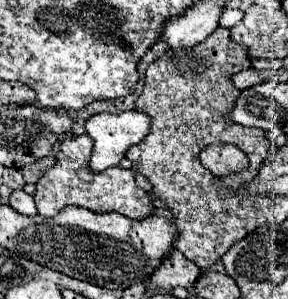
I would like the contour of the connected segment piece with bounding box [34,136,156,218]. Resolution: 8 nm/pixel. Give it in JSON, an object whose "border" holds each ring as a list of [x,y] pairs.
{"border":[[[74,136],[66,138],[58,152],[58,162],[38,180],[36,184],[36,202],[40,212],[46,216],[58,214],[66,206],[80,206],[92,212],[120,212],[128,218],[146,218],[154,214],[154,202],[146,190],[136,186],[134,170],[124,170],[120,166],[112,166],[104,172],[90,172],[88,162],[92,154],[92,138],[90,136]]]}

